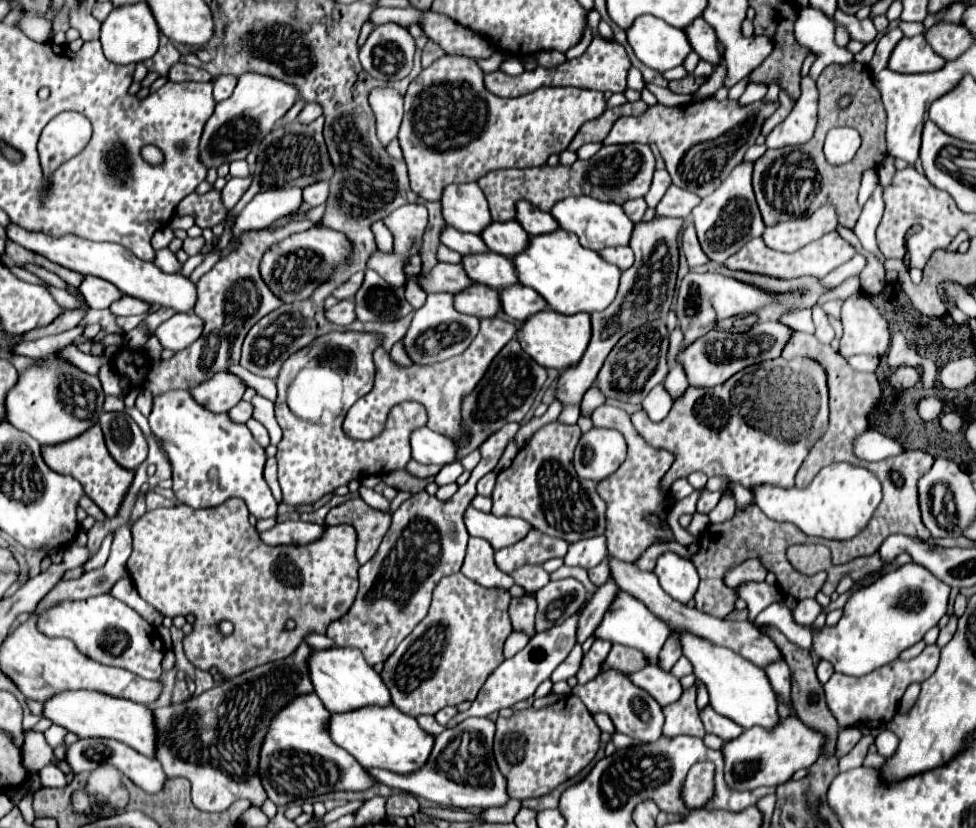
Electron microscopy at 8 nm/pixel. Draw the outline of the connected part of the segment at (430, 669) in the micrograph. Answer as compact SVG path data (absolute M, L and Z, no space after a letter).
M453 573L443 577L441 583L433 591L433 603L429 607L427 617L403 639L403 643L395 649L395 653L385 661L383 671L379 673L383 683L389 689L391 701L397 709L411 717L419 715L435 715L439 709L447 705L457 705L463 701L473 701L479 693L479 687L487 681L487 677L505 661L503 657L503 643L513 631L511 619L507 615L511 595L503 589L485 589L463 573Z

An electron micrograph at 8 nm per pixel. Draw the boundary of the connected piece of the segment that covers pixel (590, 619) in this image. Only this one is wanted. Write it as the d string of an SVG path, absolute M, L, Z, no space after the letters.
M613 581L605 583L603 587L599 587L593 597L587 601L581 617L579 617L579 633L577 633L577 643L585 643L585 639L589 639L595 631L595 627L601 623L607 607L611 605L611 601L615 599L617 593L617 585Z

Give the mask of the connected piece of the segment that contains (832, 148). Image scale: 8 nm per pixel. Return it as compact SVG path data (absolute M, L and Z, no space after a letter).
M839 127L831 129L825 139L825 157L833 165L841 165L853 159L861 145L861 137L855 129L849 127Z

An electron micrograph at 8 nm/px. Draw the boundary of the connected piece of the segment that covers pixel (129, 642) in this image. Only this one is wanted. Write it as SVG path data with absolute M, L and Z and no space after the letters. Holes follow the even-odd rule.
M99 595L85 601L63 601L57 603L37 617L37 627L47 637L67 637L77 649L95 659L97 663L109 667L127 669L143 679L159 679L161 675L161 659L165 653L163 641L155 627L151 627L137 611L133 611L123 601L111 595ZM155 629L155 635L153 635Z

